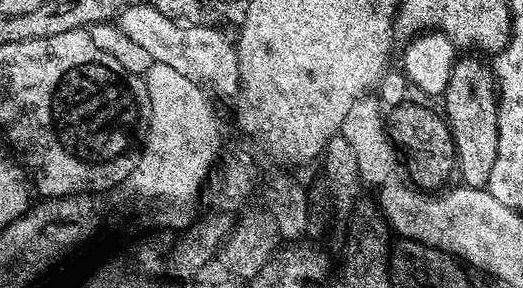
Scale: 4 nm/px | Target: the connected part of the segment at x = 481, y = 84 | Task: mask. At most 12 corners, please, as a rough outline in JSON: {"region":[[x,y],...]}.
{"region":[[456,58],[445,118],[457,175],[486,188],[499,141],[495,72]]}

